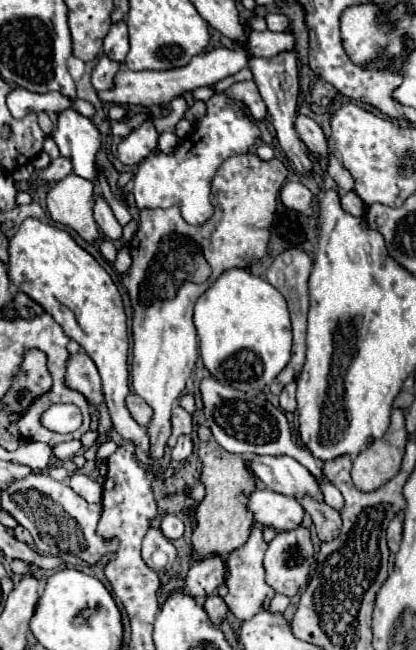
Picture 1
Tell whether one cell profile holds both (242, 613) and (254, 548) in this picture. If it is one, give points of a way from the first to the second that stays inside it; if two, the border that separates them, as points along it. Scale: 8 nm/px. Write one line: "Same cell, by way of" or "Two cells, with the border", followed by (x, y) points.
Same cell, by way of (250, 581)

